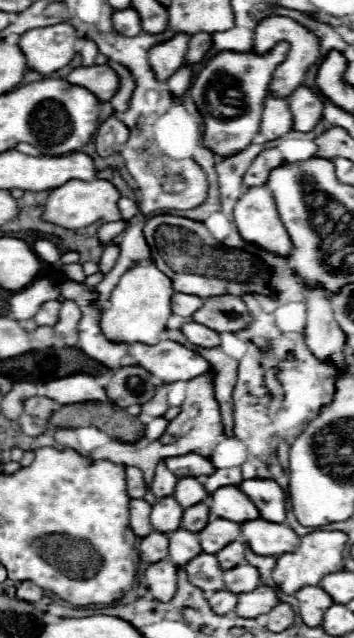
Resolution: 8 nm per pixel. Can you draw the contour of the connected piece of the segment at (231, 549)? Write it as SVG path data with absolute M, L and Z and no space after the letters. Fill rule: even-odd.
M232 542L228 544L224 550L220 550L216 554L222 570L228 570L232 566L238 566L238 564L244 564L244 544L242 542Z

